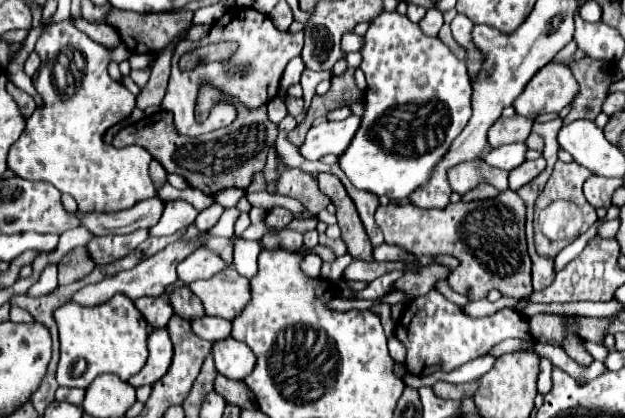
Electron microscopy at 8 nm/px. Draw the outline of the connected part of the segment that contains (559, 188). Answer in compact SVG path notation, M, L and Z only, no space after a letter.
M557 161L555 163L555 169L545 185L545 189L541 191L541 195L537 197L537 203L535 203L535 215L537 211L541 211L543 207L547 207L551 201L555 199L569 199L573 203L577 203L583 211L583 227L581 227L581 233L585 233L595 221L597 221L597 215L595 215L595 209L587 203L585 195L583 195L583 183L585 179L591 175L591 171L587 171L585 167L579 167L577 163L563 163L563 161Z

